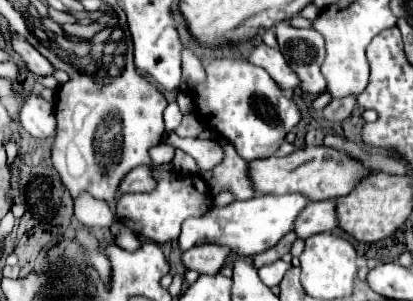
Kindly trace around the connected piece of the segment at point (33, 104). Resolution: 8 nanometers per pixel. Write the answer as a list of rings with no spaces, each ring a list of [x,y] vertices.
[[[23,93],[23,105],[19,109],[19,121],[23,129],[39,139],[55,135],[53,103],[39,93]]]

